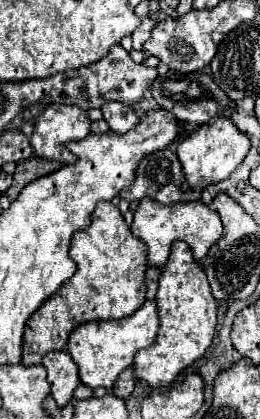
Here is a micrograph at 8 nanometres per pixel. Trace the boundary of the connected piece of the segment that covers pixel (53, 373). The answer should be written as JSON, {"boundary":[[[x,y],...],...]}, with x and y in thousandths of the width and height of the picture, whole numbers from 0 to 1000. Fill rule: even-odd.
{"boundary":[[[192,838],[169,857],[162,871],[185,885],[185,914],[192,914],[192,938],[215,962],[269,962],[277,938],[292,919],[308,919],[300,905],[300,876],[277,862],[277,852],[254,838]]]}

